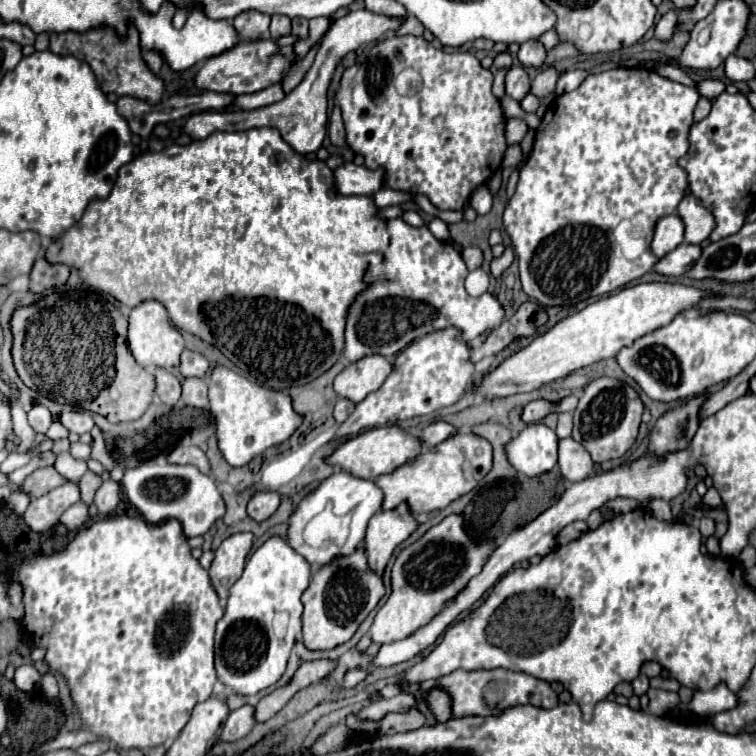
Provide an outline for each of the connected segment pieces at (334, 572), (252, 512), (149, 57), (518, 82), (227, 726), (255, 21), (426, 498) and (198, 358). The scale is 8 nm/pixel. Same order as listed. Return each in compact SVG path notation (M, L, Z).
M358 549L348 557L338 557L330 565L322 567L302 595L304 645L308 649L334 649L336 645L346 643L366 615L378 605L384 593L386 589L382 579L374 577L366 565L364 549Z
M256 491L248 501L248 515L254 521L268 519L280 505L280 495L274 491Z
M142 51L142 55L144 55L144 61L148 63L150 71L152 71L152 73L158 73L160 67L162 67L162 63L164 63L162 55L160 55L158 51Z
M512 67L506 75L506 93L520 101L530 91L530 79L528 75L520 75L520 67Z
M242 705L240 709L232 711L230 717L226 719L220 739L222 741L238 741L238 739L246 737L254 725L256 725L254 705Z
M244 11L244 13L236 15L232 25L234 25L234 29L238 31L238 35L242 39L270 37L270 33L268 33L270 17L264 15L264 13L258 13L258 11Z
M458 431L456 435L452 435L452 439L446 439L434 449L420 453L416 459L412 459L412 463L404 463L404 467L398 467L396 471L380 475L376 479L376 485L384 491L382 511L392 511L400 503L406 503L416 517L436 509L444 509L454 499L472 491L490 469L492 445L474 433Z
M186 349L180 357L180 373L184 377L204 377L206 371L210 369L208 361L204 355L196 353L196 351L190 351Z

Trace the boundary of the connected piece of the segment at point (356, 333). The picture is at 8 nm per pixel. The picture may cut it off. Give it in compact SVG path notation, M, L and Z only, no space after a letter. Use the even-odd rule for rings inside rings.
M390 219L388 231L390 247L380 263L368 267L364 277L368 287L348 311L344 347L348 361L358 361L374 353L392 357L414 339L446 327L462 329L462 339L472 341L504 321L504 307L494 295L470 297L466 293L464 279L468 269L452 243L438 241L426 225L412 227L402 219Z

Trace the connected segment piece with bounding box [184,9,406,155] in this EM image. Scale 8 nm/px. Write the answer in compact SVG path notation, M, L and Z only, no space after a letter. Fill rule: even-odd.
M358 9L358 11L350 11L346 13L342 19L336 19L332 23L332 27L328 29L316 59L310 67L310 71L306 73L304 81L292 91L288 93L282 101L272 103L268 107L260 107L254 111L202 111L202 113L194 113L188 117L184 131L192 137L192 139L206 139L210 133L216 131L242 131L242 129L252 129L252 127L274 127L280 131L282 139L298 153L308 155L308 153L316 153L322 147L324 141L324 123L328 121L326 115L326 91L332 79L332 73L338 65L338 61L350 53L356 51L360 45L368 45L374 43L374 39L384 37L390 31L396 31L404 25L404 19L396 19L396 17L388 17L388 15L376 15L372 11L366 9Z

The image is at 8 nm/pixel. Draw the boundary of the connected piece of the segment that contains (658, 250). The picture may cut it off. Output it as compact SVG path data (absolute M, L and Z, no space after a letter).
M666 215L656 225L652 253L656 257L664 257L678 245L682 245L682 241L684 241L684 223L680 223L678 215Z

